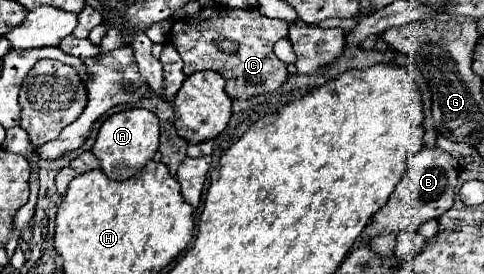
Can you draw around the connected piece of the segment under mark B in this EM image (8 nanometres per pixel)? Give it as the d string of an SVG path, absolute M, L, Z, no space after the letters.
M437 146L423 148L421 152L417 152L409 160L403 178L399 180L395 192L389 196L389 202L373 216L373 222L365 228L365 232L363 232L365 240L373 238L381 230L389 230L395 234L399 234L403 230L415 232L425 220L439 218L445 210L449 210L453 206L455 186L457 186L457 170L459 170L459 160Z

